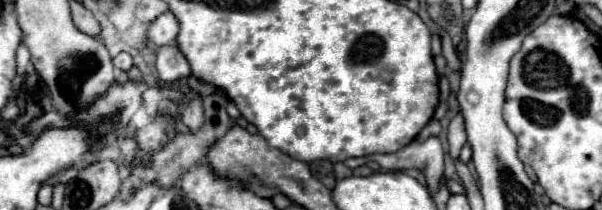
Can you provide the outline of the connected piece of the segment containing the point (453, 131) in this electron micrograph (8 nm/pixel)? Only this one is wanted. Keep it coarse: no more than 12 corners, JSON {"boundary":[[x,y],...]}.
{"boundary":[[461,112],[449,124],[449,148],[457,160],[465,140]]}

